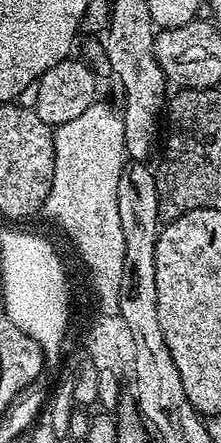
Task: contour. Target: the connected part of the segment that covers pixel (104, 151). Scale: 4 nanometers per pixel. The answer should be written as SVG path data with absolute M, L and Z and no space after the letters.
M103 100L92 103L86 112L82 112L75 120L55 127L54 140L54 180L50 184L50 192L42 207L43 217L54 222L72 242L79 258L88 270L90 284L98 302L99 312L110 319L106 328L110 332L90 330L86 334L86 350L90 356L91 365L101 372L112 372L117 365L112 363L114 350L118 344L128 350L128 344L133 338L125 322L120 319L119 289L122 286L123 261L126 252L126 240L123 239L122 223L118 211L118 176L122 176L122 168L126 161L123 138L123 120L121 111L107 106Z

